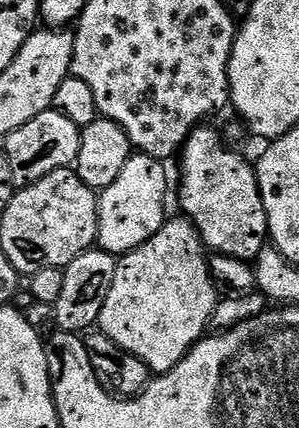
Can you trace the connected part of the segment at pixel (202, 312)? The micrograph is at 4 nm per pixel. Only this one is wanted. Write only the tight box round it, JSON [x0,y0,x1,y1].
[97,220,219,375]

